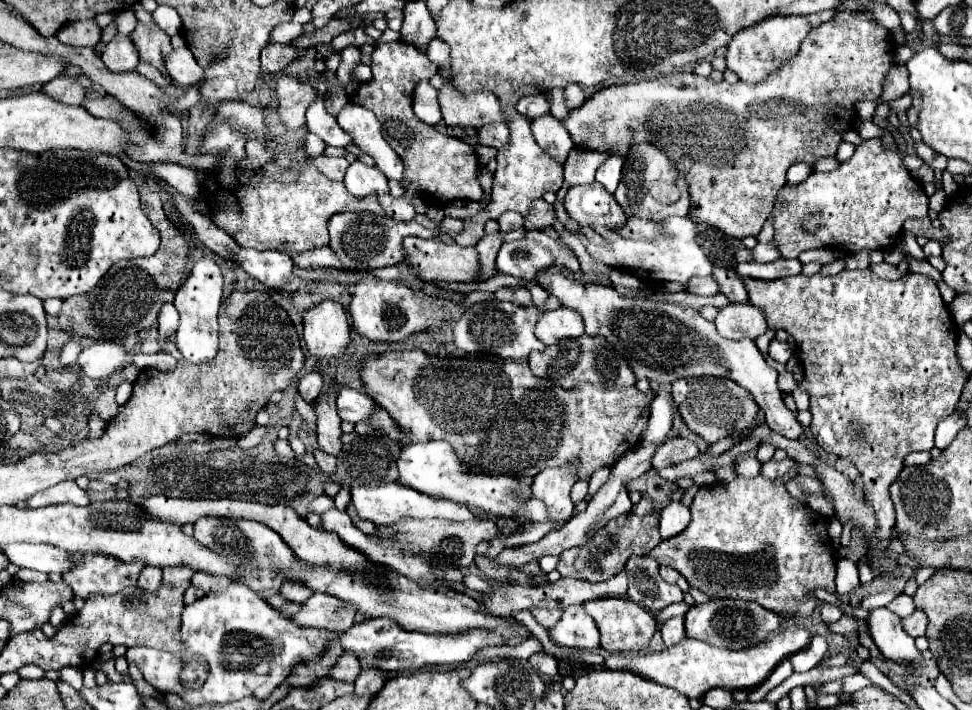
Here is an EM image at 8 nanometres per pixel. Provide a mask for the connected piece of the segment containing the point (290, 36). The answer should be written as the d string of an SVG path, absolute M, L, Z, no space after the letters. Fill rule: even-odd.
M284 22L284 24L278 24L278 28L274 28L270 42L272 44L290 44L292 40L296 40L302 34L304 34L304 26L302 24Z

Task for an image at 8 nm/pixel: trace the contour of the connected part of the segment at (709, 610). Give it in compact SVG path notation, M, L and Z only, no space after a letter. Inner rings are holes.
M710 600L706 604L696 604L686 614L686 636L696 638L720 648L740 650L766 640L780 626L780 616L762 608L756 602L746 600Z

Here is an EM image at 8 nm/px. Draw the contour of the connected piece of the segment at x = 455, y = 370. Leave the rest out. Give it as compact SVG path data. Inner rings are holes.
M412 350L412 352L388 352L382 356L370 356L364 362L364 368L360 370L362 382L366 386L366 392L376 400L376 404L380 408L384 408L392 420L398 424L398 428L408 436L406 442L402 442L402 446L410 446L416 442L432 442L432 440L446 440L452 444L452 448L458 452L458 458L462 460L462 464L470 464L470 472L486 472L490 476L496 474L508 474L508 476L536 476L540 470L544 470L546 466L560 466L564 462L576 462L578 464L578 480L588 480L592 476L594 470L598 468L612 468L626 452L628 448L636 448L648 428L648 416L650 416L650 402L654 398L652 394L642 394L640 390L632 388L602 388L590 382L582 382L576 384L570 390L562 390L558 386L546 384L544 378L538 378L530 372L526 362L492 362L492 360L474 360L474 358L434 358L434 356L426 356L420 350Z

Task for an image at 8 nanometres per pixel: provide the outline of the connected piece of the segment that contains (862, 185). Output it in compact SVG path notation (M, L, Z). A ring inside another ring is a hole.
M872 138L872 140L864 140L860 146L856 146L856 152L850 160L842 162L836 170L832 172L812 172L808 176L806 182L802 182L796 188L784 186L778 192L776 204L774 204L774 242L778 244L778 250L782 252L784 258L798 258L798 254L802 254L804 250L812 250L812 248L840 248L842 252L854 254L862 248L868 250L878 250L878 248L886 248L892 244L892 240L900 236L902 224L908 218L924 218L928 214L928 196L924 194L922 186L918 180L914 180L900 154L888 146L882 144L880 138ZM806 216L818 216L822 222L814 232L806 232L802 228Z

